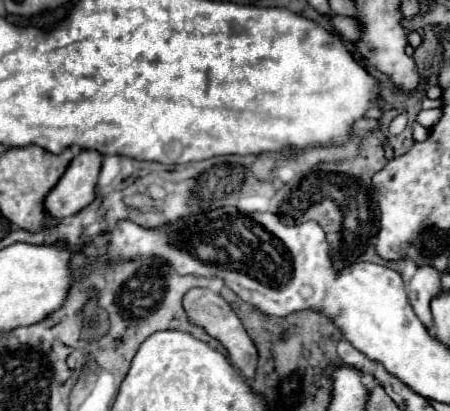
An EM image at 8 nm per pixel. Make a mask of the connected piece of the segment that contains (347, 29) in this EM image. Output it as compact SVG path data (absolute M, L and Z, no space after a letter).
M334 16L331 19L334 31L344 40L356 42L360 39L360 23L351 17Z

